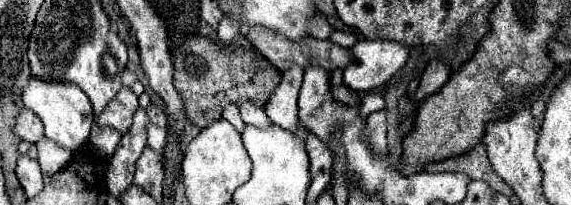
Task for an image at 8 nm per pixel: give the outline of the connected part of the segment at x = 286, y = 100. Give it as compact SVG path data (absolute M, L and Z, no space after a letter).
M292 65L288 71L284 71L280 85L272 93L266 115L272 123L276 123L282 129L296 131L300 127L298 123L298 93L302 85L302 67Z

